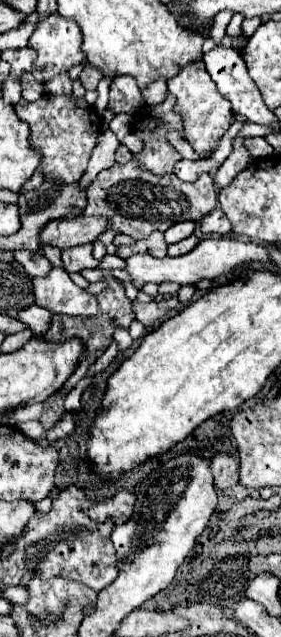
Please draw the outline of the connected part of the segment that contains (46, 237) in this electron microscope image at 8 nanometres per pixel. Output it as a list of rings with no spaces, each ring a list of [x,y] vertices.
[[[77,217],[77,219],[57,219],[45,225],[41,231],[41,243],[55,245],[59,249],[93,243],[101,233],[109,229],[109,221],[101,217]]]

